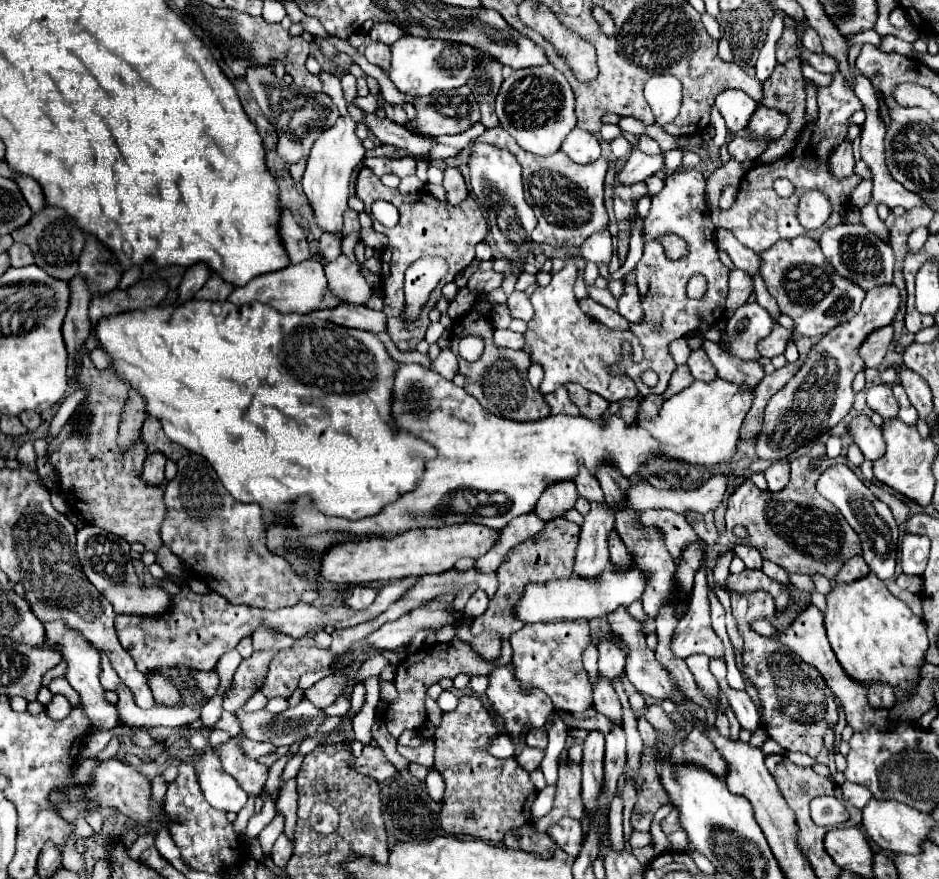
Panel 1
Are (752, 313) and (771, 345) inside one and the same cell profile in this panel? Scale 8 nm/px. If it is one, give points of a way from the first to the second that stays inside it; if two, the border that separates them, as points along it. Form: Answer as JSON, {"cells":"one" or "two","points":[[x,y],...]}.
{"cells":"two","points":[[761,357],[756,344],[762,338],[770,335],[775,323]]}

